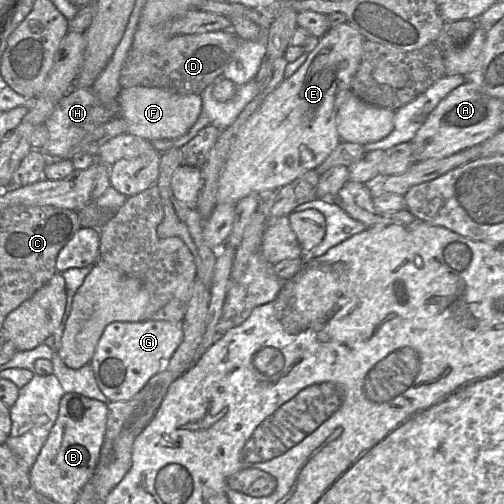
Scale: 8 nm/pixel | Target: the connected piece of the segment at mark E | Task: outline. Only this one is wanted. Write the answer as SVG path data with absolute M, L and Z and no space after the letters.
M347 22L329 29L308 54L304 64L266 97L262 106L245 123L232 146L220 174L217 204L236 204L249 194L276 191L307 171L316 169L329 156L341 141L336 127L336 114L343 102L343 94L351 91L364 41L363 35Z

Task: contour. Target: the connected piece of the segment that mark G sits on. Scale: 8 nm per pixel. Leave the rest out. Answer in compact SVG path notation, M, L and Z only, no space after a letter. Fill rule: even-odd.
M165 320L114 321L106 326L91 360L94 376L110 401L127 401L170 360L183 339L182 326Z

